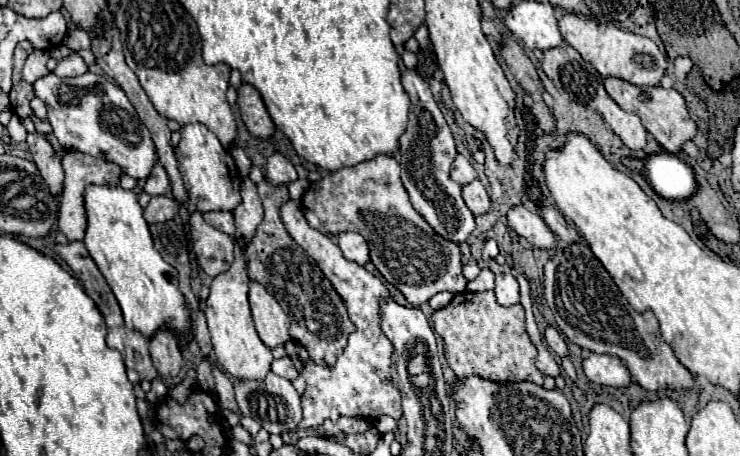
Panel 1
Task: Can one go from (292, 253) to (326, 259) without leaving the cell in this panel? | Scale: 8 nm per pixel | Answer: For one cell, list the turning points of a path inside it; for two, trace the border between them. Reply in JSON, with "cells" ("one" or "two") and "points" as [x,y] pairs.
{"cells":"two","points":[[289,234],[294,239],[294,242],[300,248],[303,248],[308,253],[308,256],[314,259],[314,262],[316,262],[324,276],[328,279]]}

